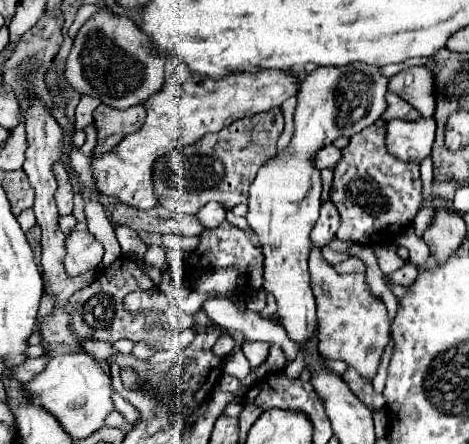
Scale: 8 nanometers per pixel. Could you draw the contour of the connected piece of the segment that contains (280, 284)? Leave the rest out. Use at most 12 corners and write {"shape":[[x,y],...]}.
{"shape":[[365,62],[301,80],[295,136],[261,166],[247,224],[263,288],[303,352],[317,330],[311,156],[375,124],[389,78]]}

